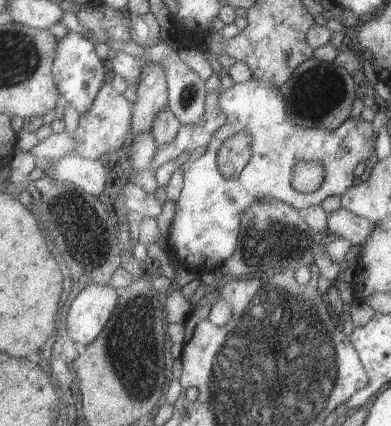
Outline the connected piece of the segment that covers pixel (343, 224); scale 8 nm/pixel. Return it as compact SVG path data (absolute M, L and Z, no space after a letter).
M345 208L327 213L324 238L340 237L349 240L353 245L361 245L370 234L373 222L356 216Z

